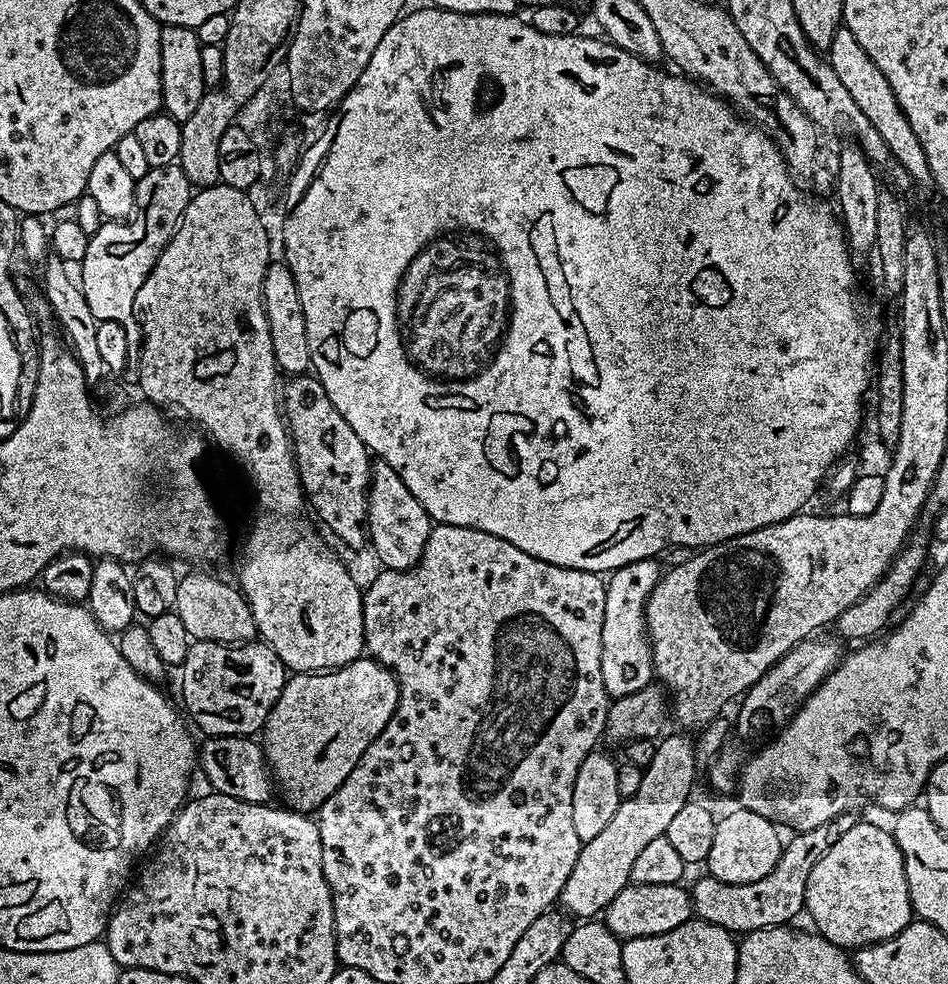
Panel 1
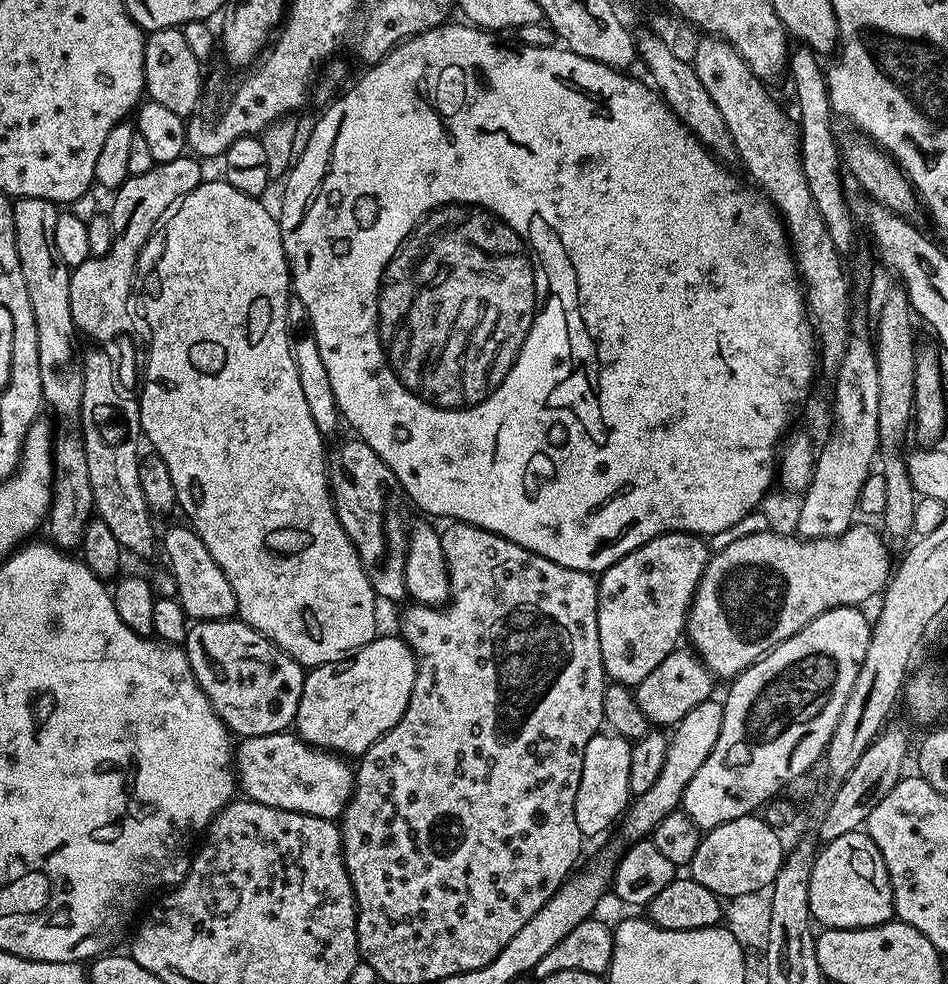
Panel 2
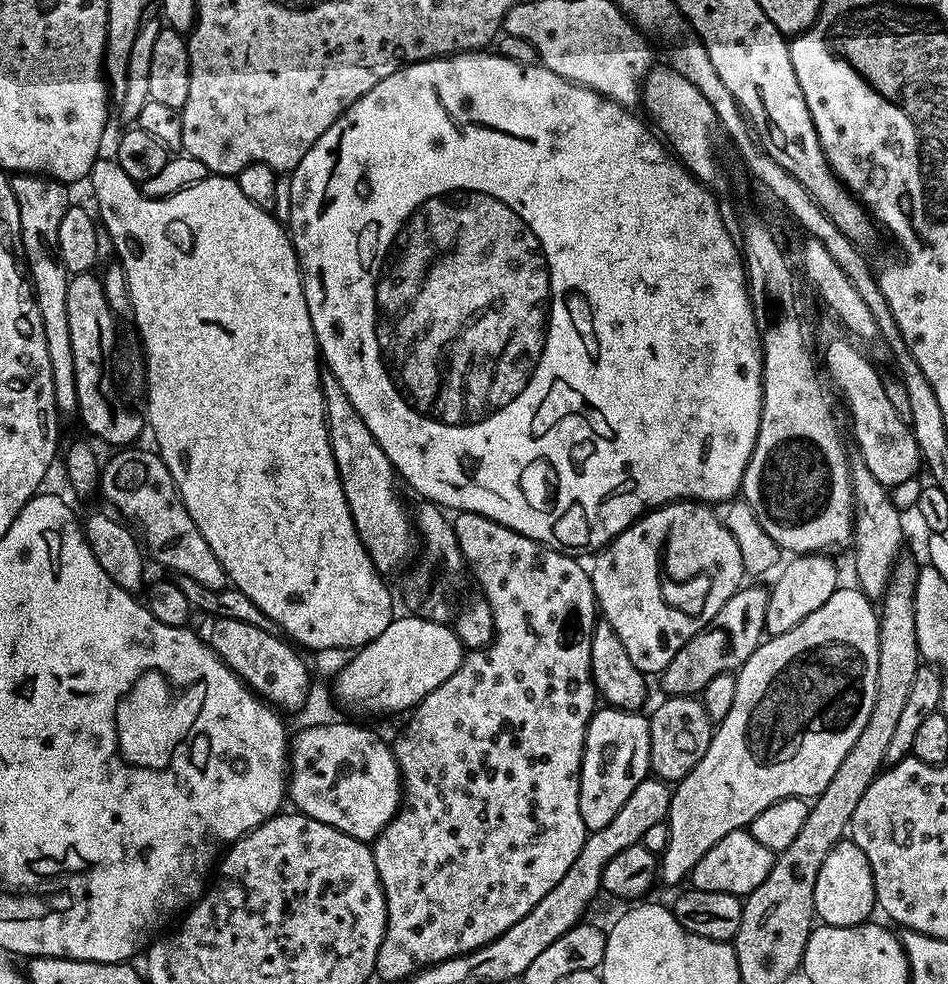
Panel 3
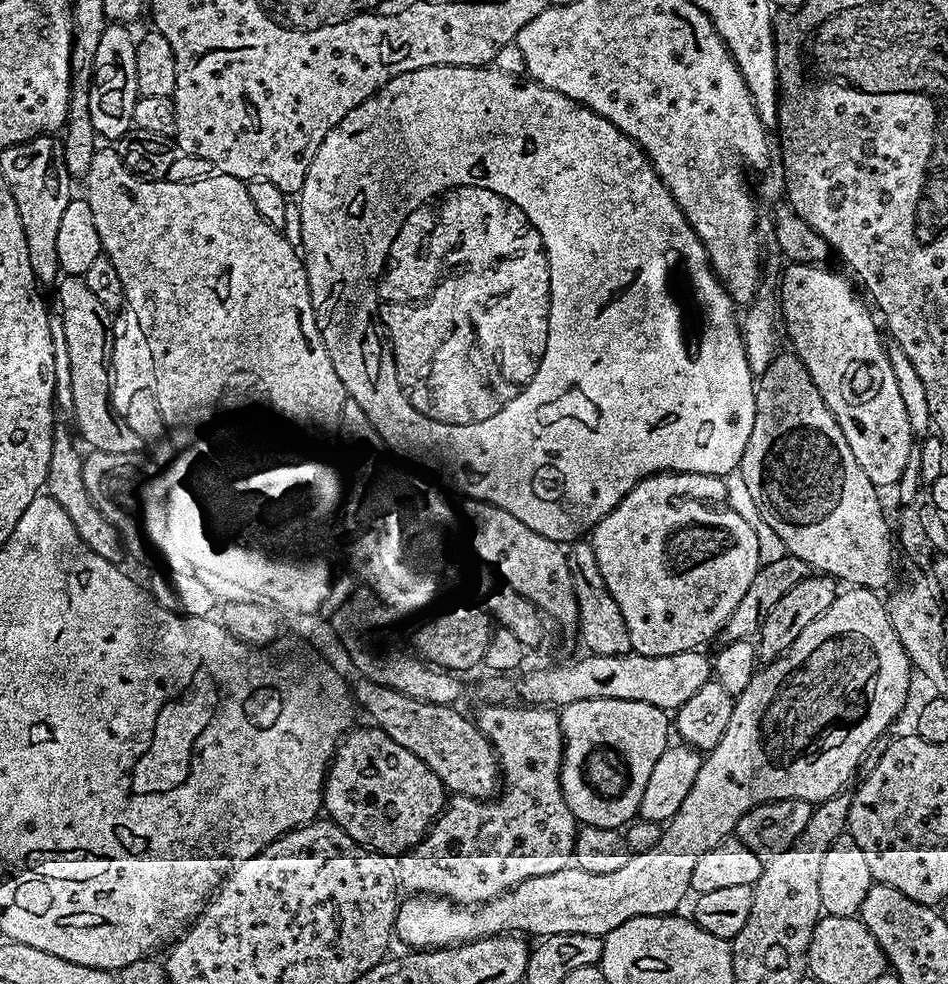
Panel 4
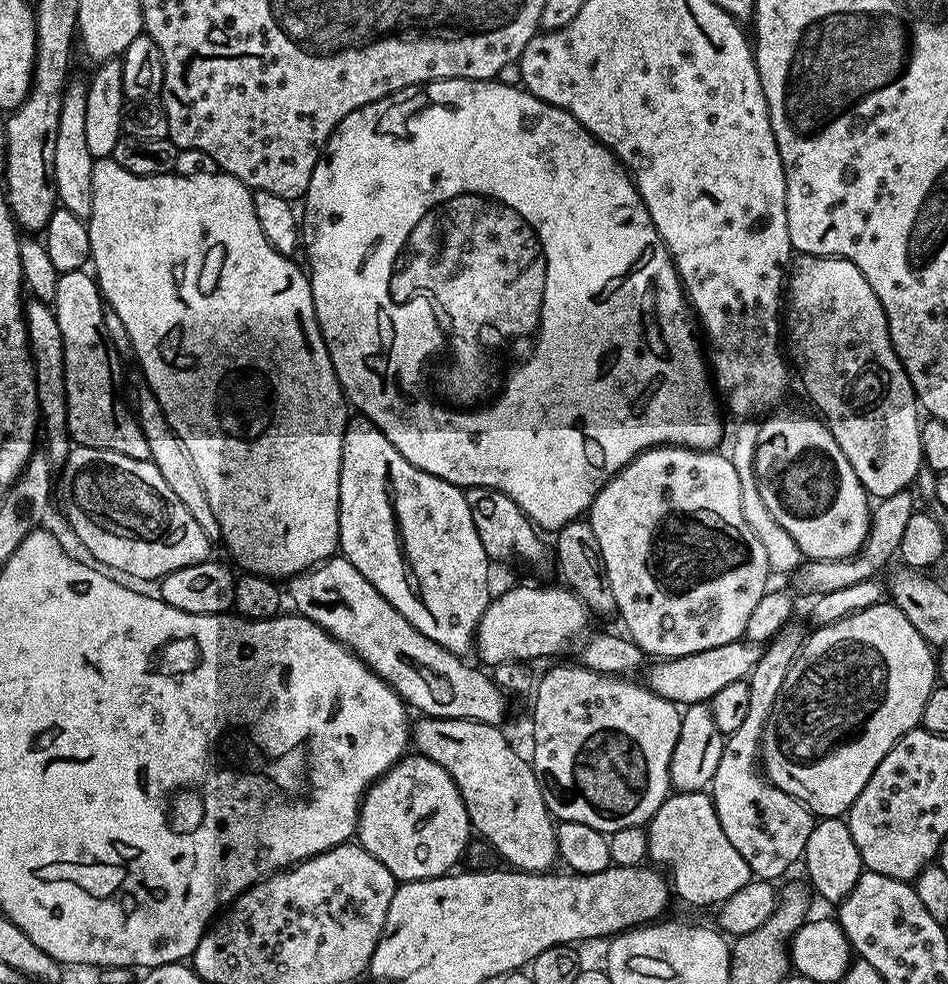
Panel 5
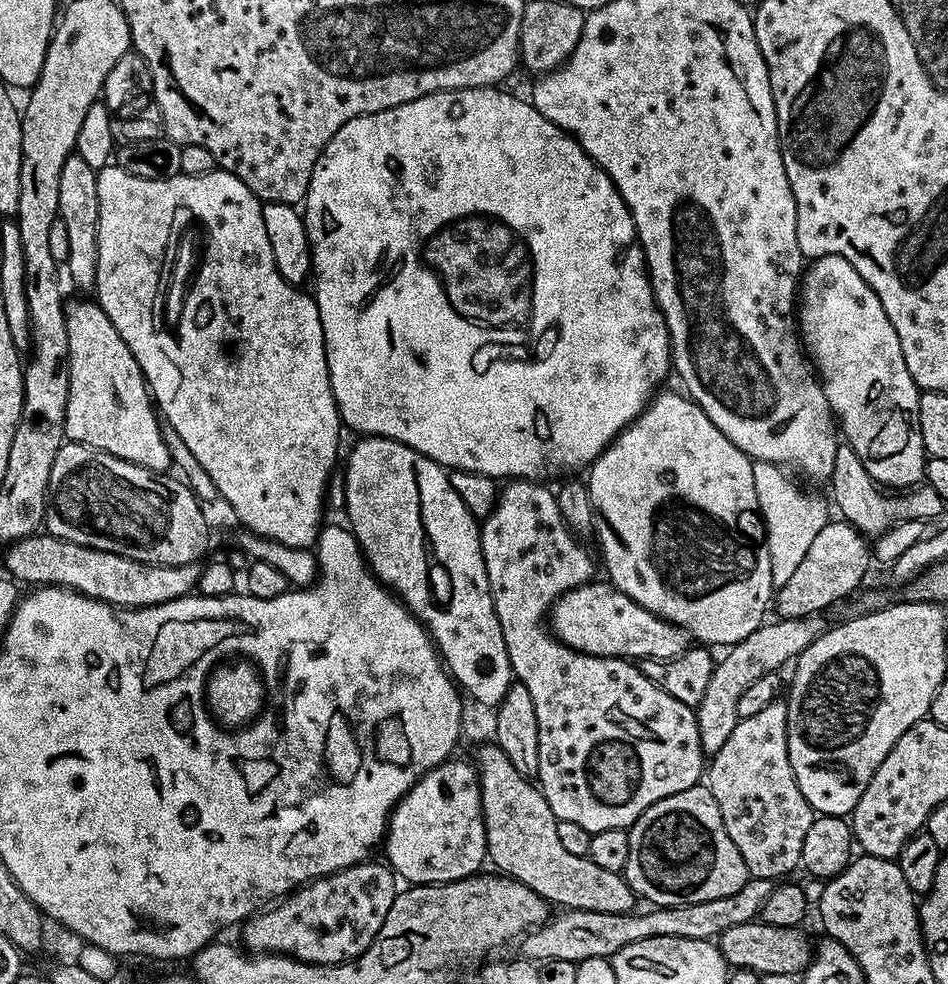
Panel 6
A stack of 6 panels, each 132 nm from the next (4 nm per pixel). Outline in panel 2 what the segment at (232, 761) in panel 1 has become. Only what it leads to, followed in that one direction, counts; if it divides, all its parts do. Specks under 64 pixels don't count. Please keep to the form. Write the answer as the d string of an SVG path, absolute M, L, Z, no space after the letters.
M292 730L245 736L238 744L238 784L249 800L335 821L343 817L358 787L357 773L347 763L343 755L315 748Z

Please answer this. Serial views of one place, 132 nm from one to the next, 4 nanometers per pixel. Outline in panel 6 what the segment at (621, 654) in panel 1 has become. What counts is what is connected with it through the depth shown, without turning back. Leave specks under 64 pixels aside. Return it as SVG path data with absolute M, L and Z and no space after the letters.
M661 391L649 403L635 421L629 424L587 469L586 483L589 498L598 517L595 521L594 532L595 535L600 535L600 544L604 547L602 568L603 571L604 568L608 571L607 579L618 590L622 590L622 594L634 598L638 606L646 606L650 614L678 625L693 641L704 646L713 646L712 644L731 646L742 642L742 638L750 638L750 634L754 634L754 630L758 630L760 625L765 623L767 616L764 615L767 614L768 608L770 612L770 605L774 600L768 542L764 531L764 521L760 519L758 494L754 490L754 470L752 469L754 461L741 448L734 446L734 442L730 442L730 438L726 438L726 434L722 434L722 430L718 430L714 422L710 422L708 415L695 400L679 391L678 393L663 392Z

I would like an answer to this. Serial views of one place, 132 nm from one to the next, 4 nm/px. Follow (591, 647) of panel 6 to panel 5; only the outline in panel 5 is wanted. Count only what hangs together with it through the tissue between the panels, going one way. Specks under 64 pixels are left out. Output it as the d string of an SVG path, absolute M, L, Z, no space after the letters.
M566 586L559 587L508 588L497 600L496 597L489 599L480 624L476 627L474 652L475 655L480 655L479 663L493 669L506 662L533 662L532 660L540 660L543 656L556 656L559 652L566 651L576 639L579 641L589 631L590 609Z

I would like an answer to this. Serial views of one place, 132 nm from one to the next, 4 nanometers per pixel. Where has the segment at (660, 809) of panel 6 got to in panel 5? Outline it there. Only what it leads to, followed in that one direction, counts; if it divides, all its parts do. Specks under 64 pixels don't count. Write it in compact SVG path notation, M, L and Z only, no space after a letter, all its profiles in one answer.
M679 792L669 795L668 799L662 802L662 806L658 806L658 810L646 827L648 860L666 870L670 877L671 891L675 895L677 892L686 903L693 904L696 908L704 908L707 904L719 906L726 898L730 898L730 894L738 894L742 886L746 886L754 879L750 866L746 866L746 858L742 858L742 854L734 850L730 838L726 838L726 830L722 830L722 822L718 822L715 804L711 799L702 798L701 793Z

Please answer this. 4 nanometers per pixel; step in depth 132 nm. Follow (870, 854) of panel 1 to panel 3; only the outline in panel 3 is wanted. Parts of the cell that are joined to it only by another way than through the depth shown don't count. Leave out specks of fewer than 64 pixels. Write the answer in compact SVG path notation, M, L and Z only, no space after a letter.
M845 838L835 844L818 870L818 882L814 882L814 906L820 924L830 926L854 926L865 923L877 907L874 878L866 854L858 850L851 839Z

